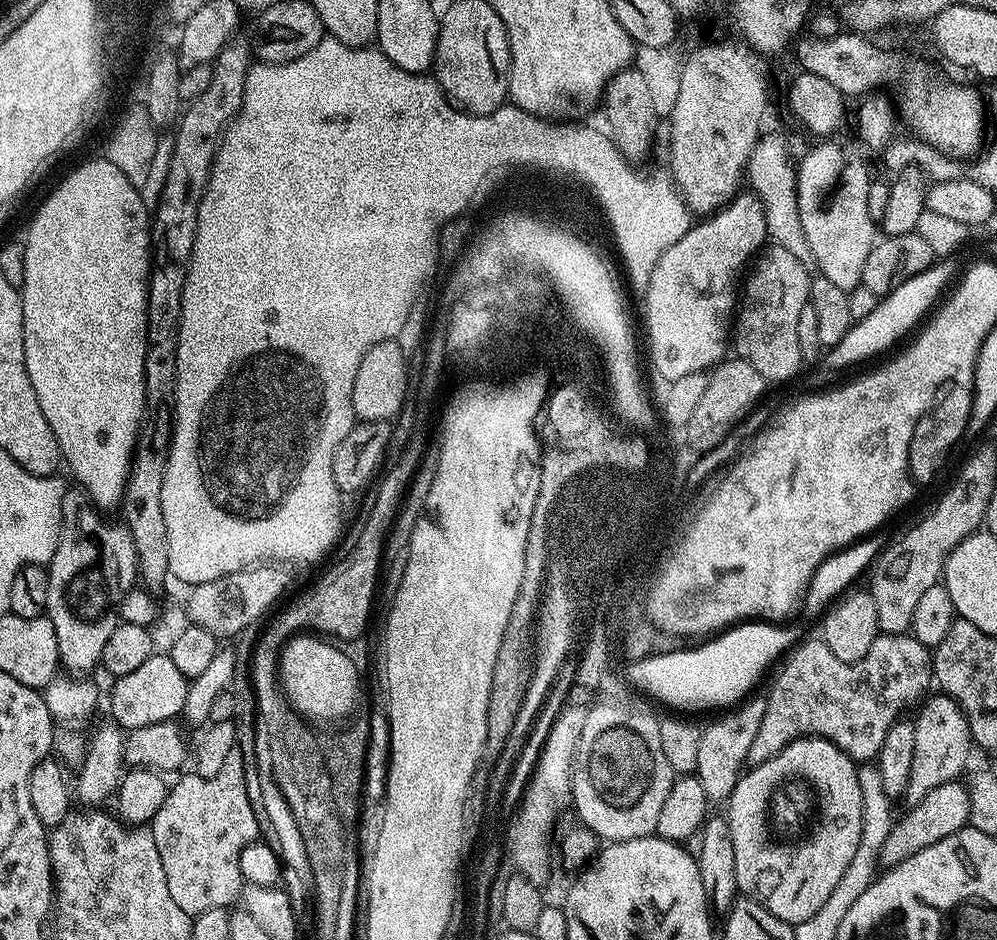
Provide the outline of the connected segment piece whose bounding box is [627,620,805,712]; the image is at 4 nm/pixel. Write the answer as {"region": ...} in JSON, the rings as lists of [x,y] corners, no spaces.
{"region":[[[757,620],[741,622],[700,647],[631,661],[627,665],[628,676],[636,687],[672,707],[669,709],[673,711],[724,710],[743,701],[765,668],[803,639],[804,630],[794,621],[781,624]]]}

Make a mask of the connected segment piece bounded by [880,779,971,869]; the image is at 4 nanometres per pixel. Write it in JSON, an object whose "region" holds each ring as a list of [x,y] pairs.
{"region":[[[959,779],[946,782],[942,786],[934,786],[926,798],[922,798],[907,810],[908,814],[893,823],[886,843],[882,845],[880,855],[881,865],[885,869],[893,868],[895,864],[906,862],[918,850],[926,850],[926,846],[934,846],[934,842],[942,842],[950,834],[959,832],[969,823],[971,817],[971,794],[967,787],[960,785]]]}

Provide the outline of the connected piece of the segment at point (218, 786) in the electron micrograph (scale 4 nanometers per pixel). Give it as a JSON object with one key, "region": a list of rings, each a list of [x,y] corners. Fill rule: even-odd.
{"region":[[[232,748],[230,755],[226,757],[226,762],[222,766],[222,770],[218,770],[218,774],[213,776],[202,776],[199,774],[191,774],[192,776],[184,776],[177,784],[173,783],[169,787],[166,794],[166,802],[162,802],[162,806],[158,810],[158,814],[154,814],[154,818],[150,821],[150,827],[154,834],[154,846],[158,846],[158,858],[162,858],[162,870],[166,870],[166,886],[170,890],[170,898],[174,898],[174,902],[178,902],[178,906],[184,912],[189,914],[199,914],[208,908],[228,908],[231,900],[241,895],[242,877],[240,874],[240,851],[250,843],[253,843],[259,837],[258,822],[254,818],[254,810],[250,810],[250,798],[246,798],[246,770],[244,769],[246,758],[242,754],[240,748]]]}

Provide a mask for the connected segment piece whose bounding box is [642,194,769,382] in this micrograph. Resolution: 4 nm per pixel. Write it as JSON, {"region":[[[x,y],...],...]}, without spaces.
{"region":[[[747,195],[733,196],[723,208],[701,219],[704,220],[701,224],[700,221],[693,223],[688,232],[682,234],[682,238],[678,238],[678,242],[674,242],[670,250],[666,250],[666,254],[658,258],[658,266],[654,266],[654,274],[650,274],[648,289],[642,293],[644,324],[648,327],[648,352],[652,355],[652,364],[664,382],[686,378],[686,374],[695,372],[707,373],[725,359],[724,351],[727,348],[729,351],[730,329],[738,308],[740,271],[749,267],[750,261],[765,247],[769,239],[764,204],[757,195]]]}

